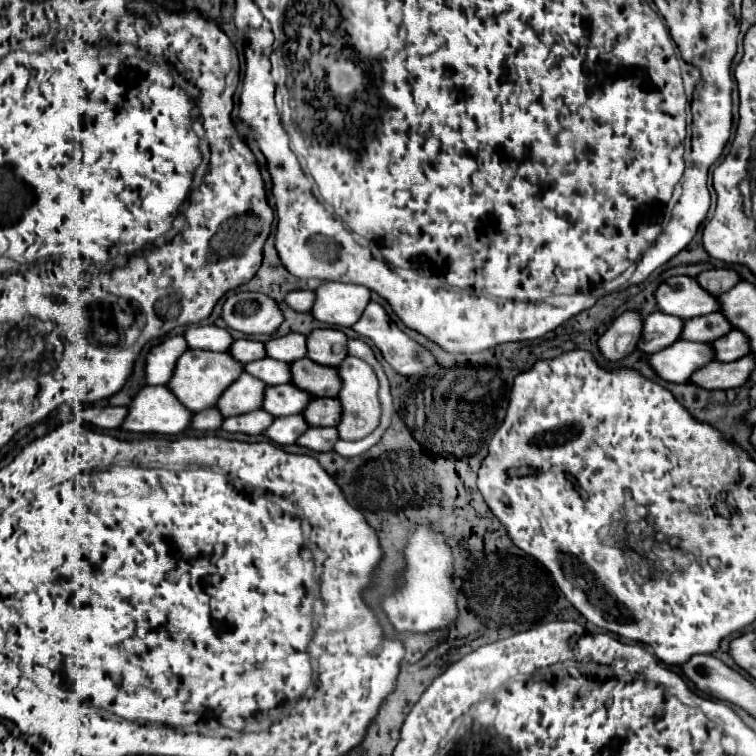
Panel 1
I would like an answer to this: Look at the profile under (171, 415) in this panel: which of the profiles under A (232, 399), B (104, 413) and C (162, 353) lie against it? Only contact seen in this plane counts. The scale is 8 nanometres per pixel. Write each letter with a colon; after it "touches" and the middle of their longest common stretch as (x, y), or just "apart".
A: apart
B: touches (125, 417)
C: touches (155, 385)

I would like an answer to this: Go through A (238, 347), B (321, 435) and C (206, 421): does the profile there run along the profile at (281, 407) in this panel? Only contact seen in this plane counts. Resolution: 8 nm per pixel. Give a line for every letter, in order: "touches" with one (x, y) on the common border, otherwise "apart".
A: apart
B: apart
C: apart

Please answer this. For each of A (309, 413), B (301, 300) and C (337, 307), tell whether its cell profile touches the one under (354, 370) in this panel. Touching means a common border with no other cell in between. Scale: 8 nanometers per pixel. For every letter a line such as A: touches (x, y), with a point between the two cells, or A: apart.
A: touches (340, 411)
B: apart
C: apart

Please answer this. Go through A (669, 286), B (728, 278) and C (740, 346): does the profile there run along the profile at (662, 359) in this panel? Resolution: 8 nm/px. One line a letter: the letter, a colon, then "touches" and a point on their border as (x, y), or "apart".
A: apart
B: apart
C: touches (712, 351)

